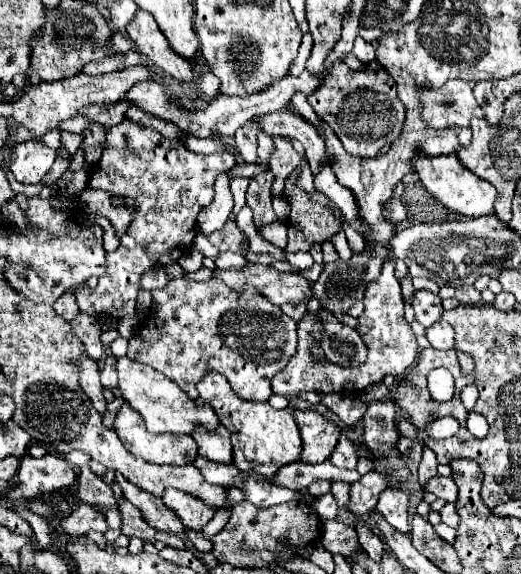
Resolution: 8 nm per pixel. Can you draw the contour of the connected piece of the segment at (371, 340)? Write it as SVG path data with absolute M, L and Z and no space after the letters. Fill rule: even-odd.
M385 261L379 279L373 281L365 289L365 297L363 297L365 311L359 317L357 329L359 329L363 341L369 347L367 361L359 367L353 367L353 369L345 369L345 367L333 365L329 361L311 361L311 355L307 353L307 345L311 345L311 341L321 341L323 325L317 323L315 315L309 313L303 321L299 321L299 327L297 327L297 331L299 331L297 353L291 357L287 367L273 377L273 393L283 395L287 401L297 399L299 393L303 393L303 391L355 393L355 391L363 391L365 387L369 387L373 383L383 381L385 375L401 377L403 373L407 373L411 369L411 365L415 365L415 361L417 361L417 341L415 341L415 335L413 335L409 323L403 317L401 287L399 287L399 281L395 279L393 271L395 271L395 263Z

